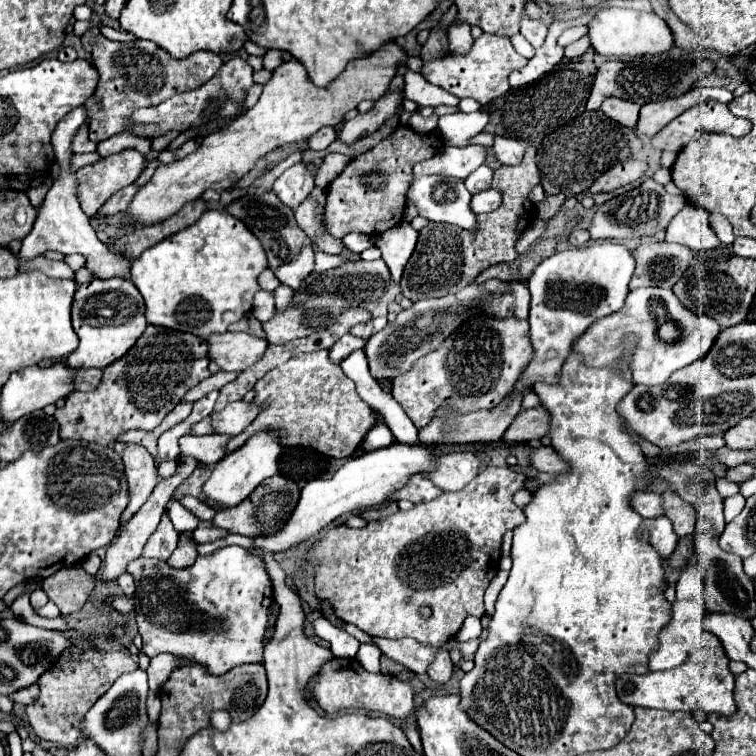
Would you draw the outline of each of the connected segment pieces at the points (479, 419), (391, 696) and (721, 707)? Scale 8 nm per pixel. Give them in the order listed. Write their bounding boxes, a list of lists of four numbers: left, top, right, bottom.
[[419,389,527,445],[311,659,413,721],[617,631,737,715]]

